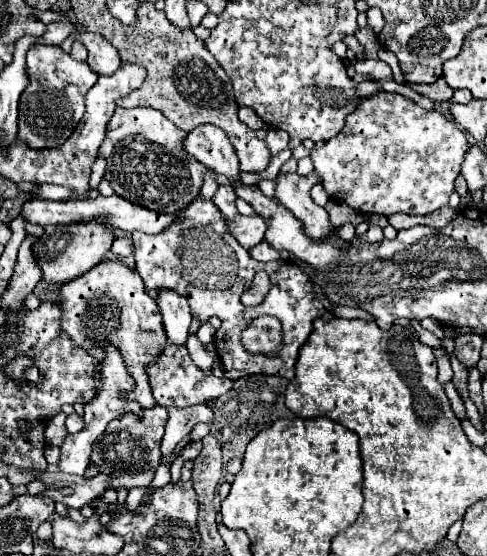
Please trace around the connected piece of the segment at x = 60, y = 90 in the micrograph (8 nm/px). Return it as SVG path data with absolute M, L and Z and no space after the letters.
M39 43L39 47L33 47L33 51L27 53L27 73L29 73L31 83L23 91L21 101L19 101L19 133L17 135L35 149L59 147L67 141L67 137L73 133L79 119L83 117L83 113L85 113L83 101L85 101L87 91L95 85L97 75L89 69L87 63L79 63L79 61L71 59L67 53L63 53L61 47L51 47L51 45L43 45L43 43Z

